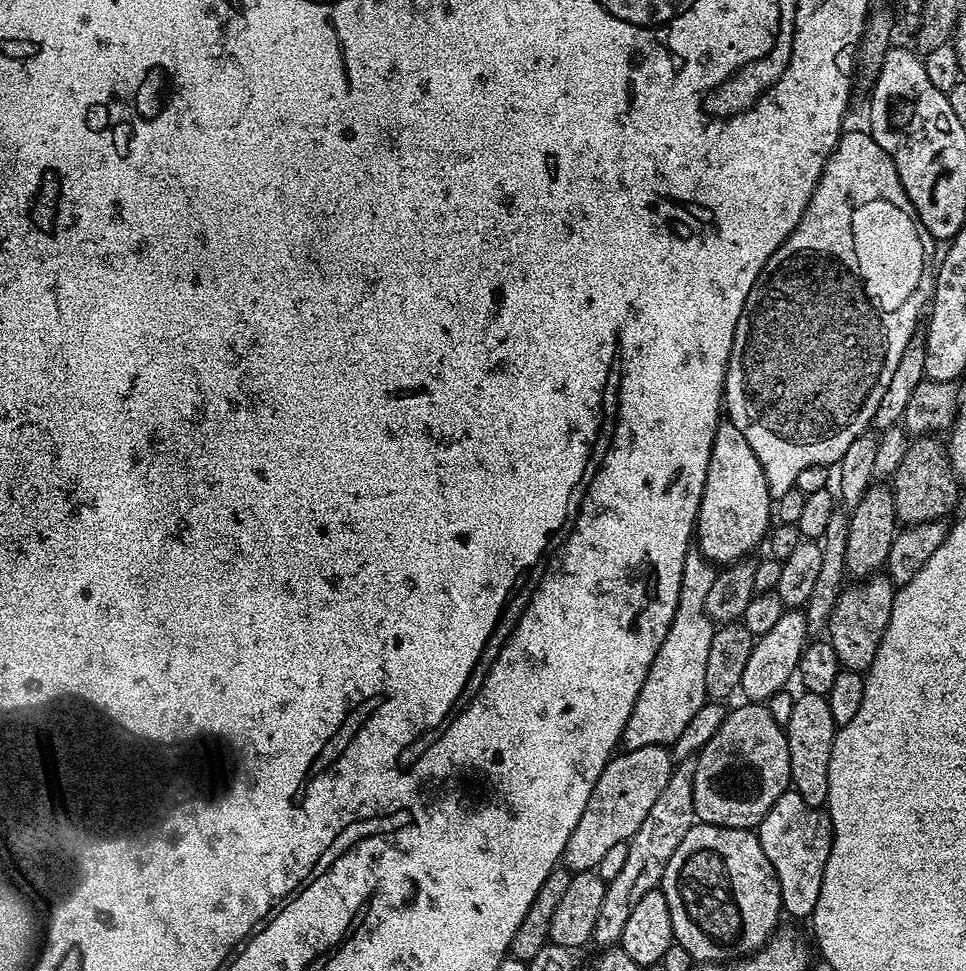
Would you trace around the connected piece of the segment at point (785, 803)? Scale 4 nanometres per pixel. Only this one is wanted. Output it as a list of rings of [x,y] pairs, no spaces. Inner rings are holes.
[[[795,790],[783,792],[758,826],[760,845],[776,871],[780,883],[779,903],[792,916],[811,917],[818,906],[822,890],[822,878],[826,870],[828,854],[832,847],[832,829],[822,819],[813,805],[808,804]]]

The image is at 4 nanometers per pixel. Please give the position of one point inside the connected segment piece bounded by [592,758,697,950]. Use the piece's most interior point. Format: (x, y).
(651, 847)

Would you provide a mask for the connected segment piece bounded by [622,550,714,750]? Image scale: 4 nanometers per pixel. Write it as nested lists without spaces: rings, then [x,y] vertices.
[[[689,551],[684,563],[684,582],[680,587],[676,616],[672,619],[670,630],[654,658],[638,702],[622,733],[625,749],[671,745],[706,703],[706,662],[710,658],[710,642],[714,631],[713,621],[706,609],[713,579],[713,565],[699,551]]]

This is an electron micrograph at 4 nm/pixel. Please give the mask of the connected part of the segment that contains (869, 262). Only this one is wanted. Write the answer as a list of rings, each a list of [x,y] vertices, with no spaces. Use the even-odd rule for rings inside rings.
[[[848,130],[843,133],[839,144],[836,145],[832,156],[828,160],[828,166],[824,169],[823,176],[820,177],[818,194],[813,196],[808,203],[808,211],[800,219],[800,227],[788,236],[784,245],[776,251],[775,264],[767,277],[768,285],[764,288],[764,297],[760,300],[760,309],[756,312],[756,317],[752,320],[752,333],[748,336],[748,349],[744,352],[744,384],[753,392],[753,396],[748,400],[748,428],[746,435],[756,451],[756,456],[760,459],[760,465],[764,467],[764,473],[768,479],[768,487],[773,493],[793,491],[797,487],[796,479],[802,470],[815,464],[825,464],[829,466],[839,465],[842,459],[852,449],[853,442],[860,436],[869,431],[868,423],[875,416],[878,416],[878,409],[881,407],[884,393],[890,386],[890,378],[898,370],[898,362],[904,356],[904,351],[913,343],[912,331],[916,328],[916,308],[908,304],[912,300],[912,295],[916,292],[916,287],[920,284],[920,279],[924,276],[924,240],[922,235],[922,225],[916,215],[915,208],[912,207],[912,199],[906,194],[906,190],[900,181],[900,174],[896,168],[884,168],[876,166],[872,172],[872,178],[862,176],[858,172],[858,188],[856,188],[856,164],[888,164],[892,157],[882,146],[873,138],[871,131],[868,130]],[[886,186],[894,186],[890,190],[896,190],[902,194],[904,200],[890,200],[898,196],[890,196],[886,192]]]

